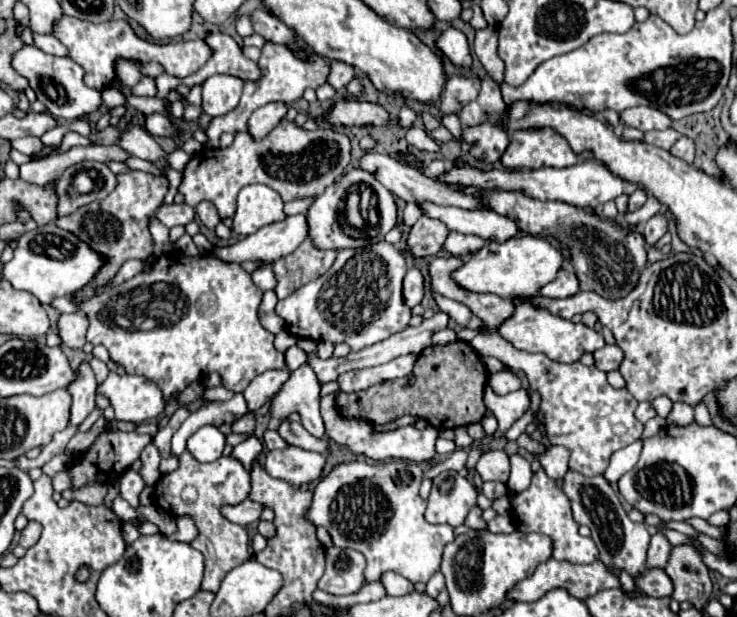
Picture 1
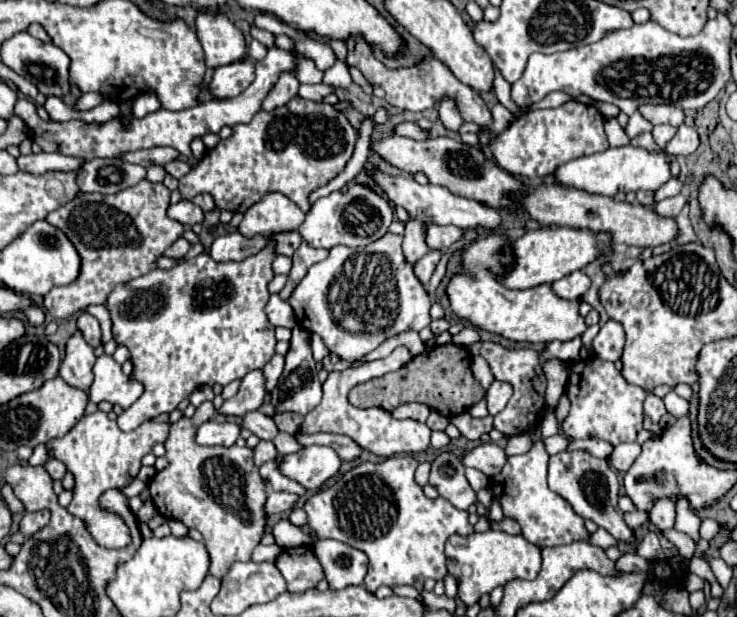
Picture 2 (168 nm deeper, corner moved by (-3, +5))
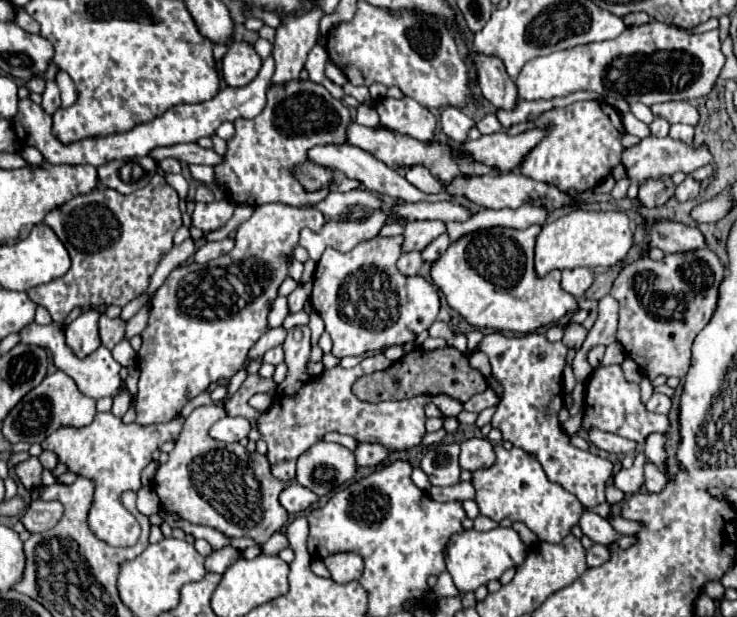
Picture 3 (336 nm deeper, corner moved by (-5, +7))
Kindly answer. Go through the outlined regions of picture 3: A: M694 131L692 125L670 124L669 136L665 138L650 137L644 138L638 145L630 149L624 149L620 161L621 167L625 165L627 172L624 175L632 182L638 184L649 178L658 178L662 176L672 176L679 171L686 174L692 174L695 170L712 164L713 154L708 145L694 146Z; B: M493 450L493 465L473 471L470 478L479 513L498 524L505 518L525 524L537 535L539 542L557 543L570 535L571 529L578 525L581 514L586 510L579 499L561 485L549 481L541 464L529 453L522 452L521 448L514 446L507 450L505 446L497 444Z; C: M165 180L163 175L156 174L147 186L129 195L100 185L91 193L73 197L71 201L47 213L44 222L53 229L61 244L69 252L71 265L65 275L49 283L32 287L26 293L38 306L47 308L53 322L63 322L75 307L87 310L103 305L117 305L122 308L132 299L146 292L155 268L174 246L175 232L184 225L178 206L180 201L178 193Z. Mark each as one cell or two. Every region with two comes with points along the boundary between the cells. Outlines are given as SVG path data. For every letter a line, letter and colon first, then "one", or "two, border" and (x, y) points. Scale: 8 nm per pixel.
A: two, border (668, 137), (670, 136), (688, 144), (693, 144)
B: one
C: one

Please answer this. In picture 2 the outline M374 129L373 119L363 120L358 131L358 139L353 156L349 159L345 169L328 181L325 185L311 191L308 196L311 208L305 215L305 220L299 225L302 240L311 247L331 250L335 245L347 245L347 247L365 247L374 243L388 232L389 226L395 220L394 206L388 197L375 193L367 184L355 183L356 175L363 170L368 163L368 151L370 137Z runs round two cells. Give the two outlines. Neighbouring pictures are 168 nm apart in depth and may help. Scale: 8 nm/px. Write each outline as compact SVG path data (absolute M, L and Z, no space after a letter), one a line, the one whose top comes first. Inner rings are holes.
M367 118L363 120L361 128L358 131L358 139L356 139L353 156L349 159L347 166L331 181L309 193L308 200L310 204L313 204L314 201L317 201L321 197L330 195L333 191L340 191L340 189L348 186L356 178L355 176L363 170L364 165L368 163L370 137L372 131L374 131L373 129L373 119Z
M352 181L340 191L333 191L330 195L314 201L298 230L302 240L311 247L327 250L335 245L365 247L383 237L394 220L394 206L387 196L375 193L367 184Z

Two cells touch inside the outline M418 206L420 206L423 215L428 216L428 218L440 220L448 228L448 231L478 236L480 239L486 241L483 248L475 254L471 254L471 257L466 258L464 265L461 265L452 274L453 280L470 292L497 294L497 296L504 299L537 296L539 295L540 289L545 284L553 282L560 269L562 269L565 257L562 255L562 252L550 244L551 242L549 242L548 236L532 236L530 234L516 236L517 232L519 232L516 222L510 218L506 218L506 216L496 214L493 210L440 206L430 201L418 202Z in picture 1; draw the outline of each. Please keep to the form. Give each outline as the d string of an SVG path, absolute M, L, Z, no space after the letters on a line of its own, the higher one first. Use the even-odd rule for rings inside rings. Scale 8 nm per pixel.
M430 201L418 202L418 206L423 215L440 220L448 231L478 236L486 242L506 242L519 232L514 220L496 214L490 209L440 206Z
M530 234L515 236L506 242L487 241L455 270L453 280L470 292L497 294L504 299L537 296L545 284L554 281L565 260L562 252L550 243L548 236Z

